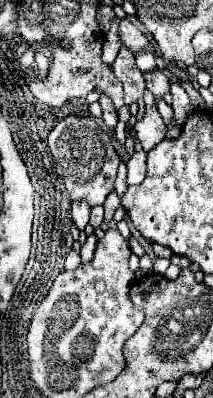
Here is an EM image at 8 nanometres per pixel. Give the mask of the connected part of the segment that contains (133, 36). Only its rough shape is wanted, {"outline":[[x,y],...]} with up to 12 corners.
{"outline":[[127,18],[119,36],[133,54],[149,46],[147,36]]}

